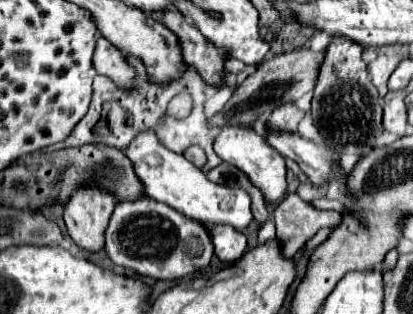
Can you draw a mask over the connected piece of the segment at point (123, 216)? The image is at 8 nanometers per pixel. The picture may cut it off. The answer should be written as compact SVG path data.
M142 197L132 203L124 201L116 205L106 229L106 253L116 265L138 275L176 281L208 267L214 255L214 245L202 223L192 221L150 197Z

